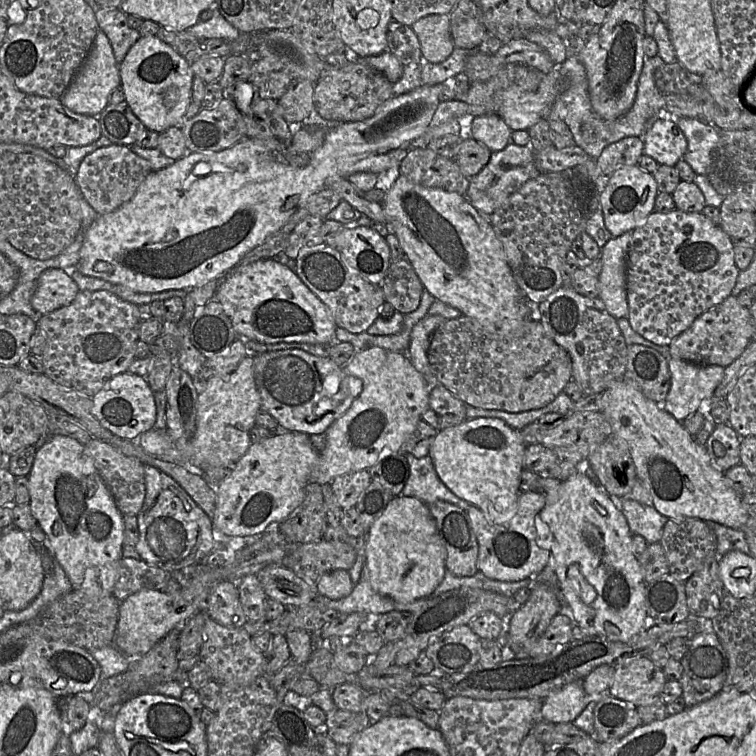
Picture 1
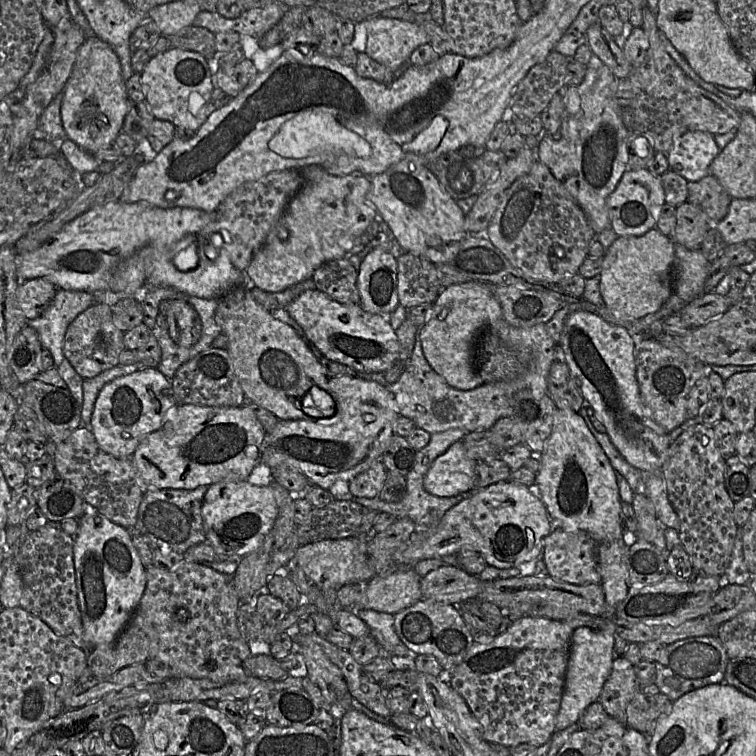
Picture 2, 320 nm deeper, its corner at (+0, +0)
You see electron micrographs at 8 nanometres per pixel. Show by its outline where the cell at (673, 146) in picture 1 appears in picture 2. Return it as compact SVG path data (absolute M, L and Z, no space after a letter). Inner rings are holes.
M687 131L673 143L667 153L671 170L689 181L711 175L710 165L721 150L714 135L707 131Z

